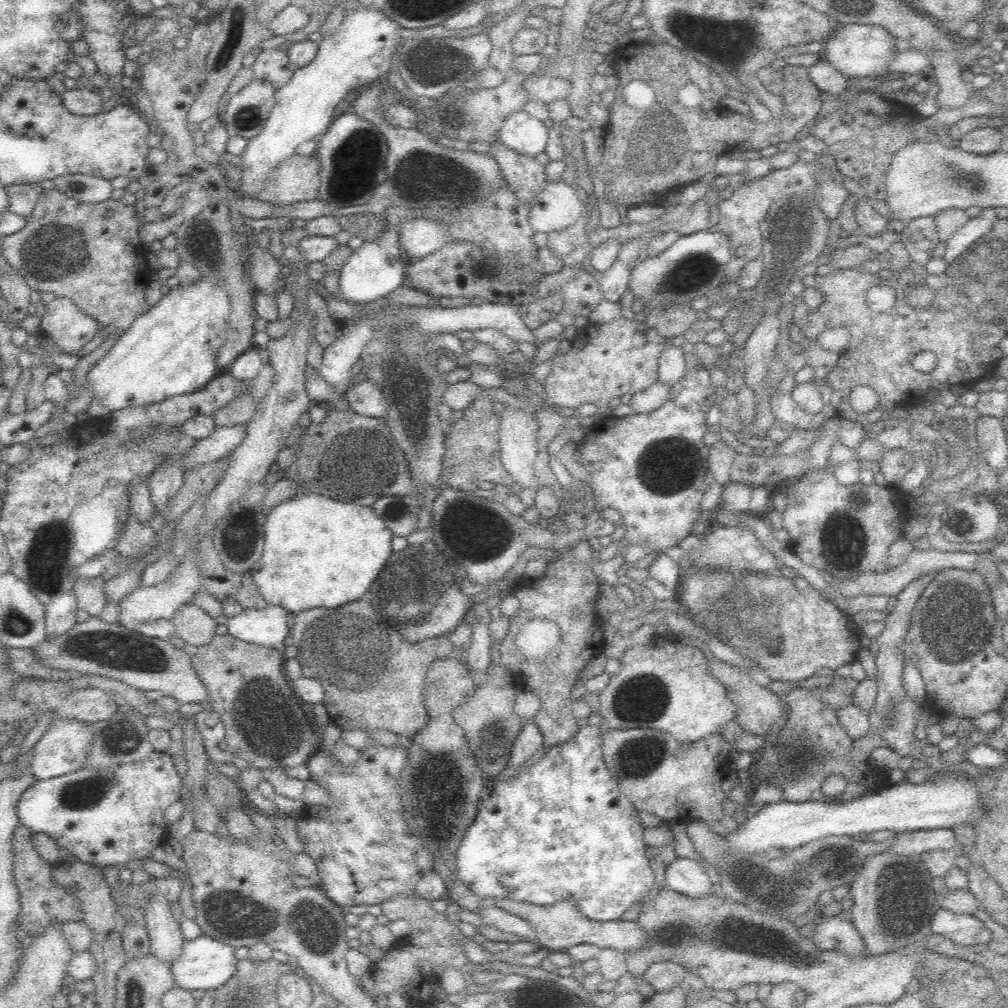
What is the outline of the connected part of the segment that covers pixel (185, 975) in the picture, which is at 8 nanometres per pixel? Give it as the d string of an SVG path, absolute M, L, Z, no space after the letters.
M202 934L192 940L185 940L182 944L182 954L174 962L170 962L174 984L192 992L195 990L215 991L236 972L238 960L234 955L234 949L228 943L214 940L214 938Z

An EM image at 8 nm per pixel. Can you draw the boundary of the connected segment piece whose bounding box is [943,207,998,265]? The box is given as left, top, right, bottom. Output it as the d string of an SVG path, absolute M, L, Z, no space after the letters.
M992 207L985 208L980 216L971 218L961 226L950 240L946 241L943 259L947 265L952 264L955 258L958 258L971 244L974 244L986 232L990 232L990 228L996 224L996 210Z

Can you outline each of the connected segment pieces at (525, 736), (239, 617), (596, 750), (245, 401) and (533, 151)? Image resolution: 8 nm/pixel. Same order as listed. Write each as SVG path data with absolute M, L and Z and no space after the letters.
M527 720L518 736L514 739L509 762L514 766L514 770L518 769L526 765L526 761L537 751L542 750L544 750L542 733L536 723L532 720Z
M278 605L261 609L243 609L226 622L228 633L235 639L263 647L281 646L289 640L288 611Z
M581 726L577 736L567 740L564 744L552 746L545 750L546 756L532 766L527 766L518 776L511 776L506 780L494 782L494 786L485 794L485 798L477 805L478 814L469 830L464 833L457 848L456 864L457 877L465 882L470 891L476 893L484 899L484 902L496 899L514 900L521 903L534 904L536 906L550 907L558 903L558 900L572 898L578 904L578 910L587 919L608 922L618 920L635 903L644 903L648 900L648 892L657 884L654 884L654 872L650 866L649 854L651 849L644 843L644 826L639 818L639 812L634 809L631 801L628 800L618 789L616 780L612 780L611 773L607 770L603 760L602 738L600 735L602 726Z
M250 388L244 389L238 393L224 408L218 410L215 416L217 426L246 426L254 417L257 406L256 401L252 398Z
M532 107L522 108L504 120L504 126L500 128L500 142L510 150L536 157L544 153L548 128L538 119L532 118Z

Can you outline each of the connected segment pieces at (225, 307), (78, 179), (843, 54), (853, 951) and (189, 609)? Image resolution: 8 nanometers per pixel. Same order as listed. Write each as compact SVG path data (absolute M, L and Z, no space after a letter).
M216 277L202 278L197 284L179 285L144 312L117 338L114 347L89 370L86 385L96 400L110 412L122 408L142 408L161 403L171 396L198 391L218 374L216 360L228 334L230 295Z
M66 174L52 181L65 195L92 204L108 200L113 191L110 180L94 175Z
M873 24L839 25L831 29L828 40L823 43L821 56L825 58L840 74L848 78L883 75L892 58L896 56L894 35L884 27Z
M846 915L822 917L813 930L811 941L820 950L839 950L846 956L864 956L864 943Z
M193 601L180 606L170 619L175 628L175 636L182 638L185 644L197 647L208 644L214 638L218 626L215 618L196 606Z

